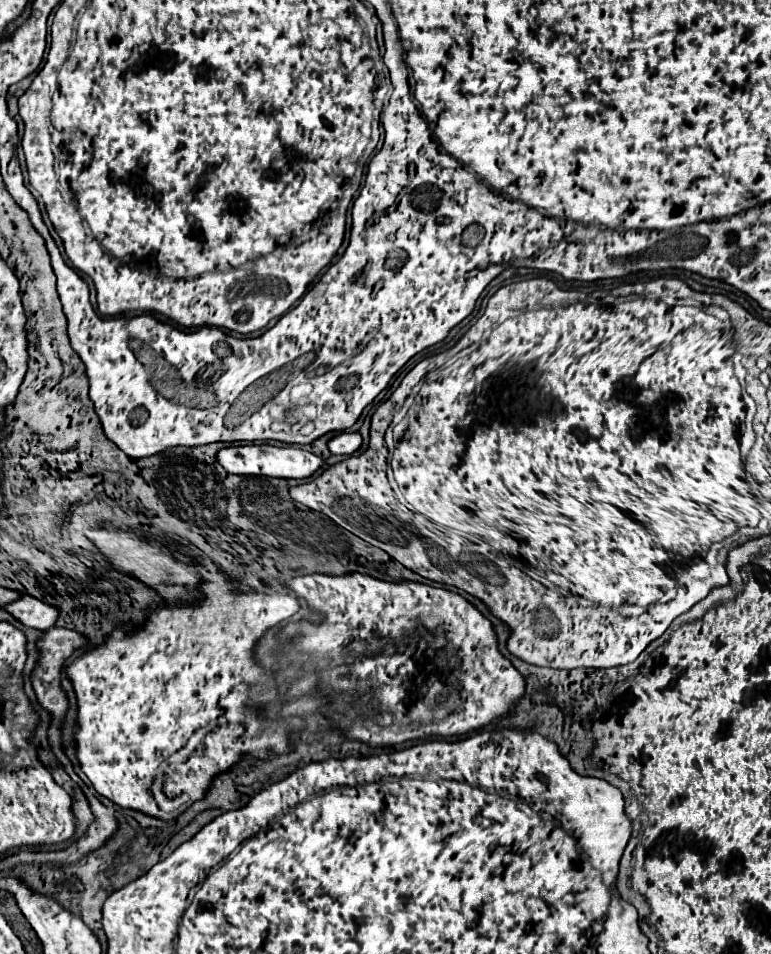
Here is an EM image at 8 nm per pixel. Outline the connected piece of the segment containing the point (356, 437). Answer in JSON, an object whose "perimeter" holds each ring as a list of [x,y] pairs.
{"perimeter":[[[340,433],[328,443],[328,449],[336,455],[352,455],[360,447],[362,447],[362,435],[360,433]]]}

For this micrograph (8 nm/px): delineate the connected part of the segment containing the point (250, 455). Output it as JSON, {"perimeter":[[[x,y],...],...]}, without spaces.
{"perimeter":[[[244,445],[244,447],[228,447],[218,453],[218,463],[236,475],[266,475],[280,479],[306,479],[312,477],[322,465],[324,459],[304,451],[300,447],[274,447],[274,445]]]}

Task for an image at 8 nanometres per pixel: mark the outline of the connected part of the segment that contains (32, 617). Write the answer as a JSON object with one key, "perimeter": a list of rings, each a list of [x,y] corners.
{"perimeter":[[[22,595],[18,601],[14,603],[8,603],[4,607],[14,619],[18,619],[22,625],[26,627],[32,627],[32,629],[48,629],[56,623],[58,619],[58,609],[36,599],[36,597],[30,597],[30,595]]]}

